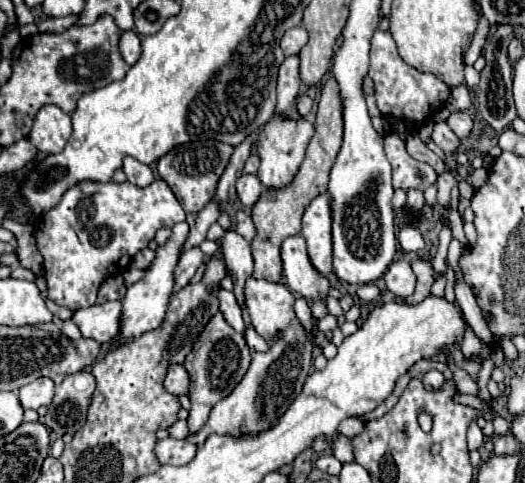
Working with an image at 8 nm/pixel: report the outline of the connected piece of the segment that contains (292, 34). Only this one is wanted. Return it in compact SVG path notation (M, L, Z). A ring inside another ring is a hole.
M296 26L296 28L290 28L286 30L286 34L282 36L280 40L280 48L284 50L286 56L294 56L300 52L300 48L308 42L308 32L302 28L302 26Z

